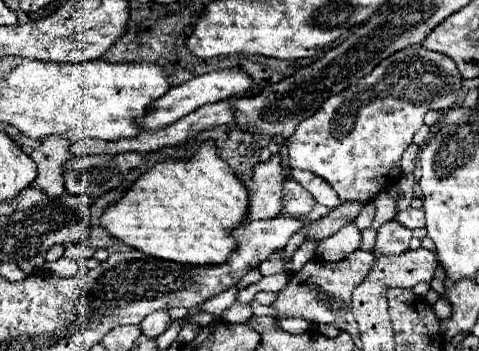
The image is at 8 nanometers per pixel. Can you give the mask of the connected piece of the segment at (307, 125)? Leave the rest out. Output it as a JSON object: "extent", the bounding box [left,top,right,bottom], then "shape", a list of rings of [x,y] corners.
{"extent":[289,46,463,202],"shape":[[[407,46],[389,58],[381,60],[371,74],[363,76],[357,84],[345,88],[343,92],[329,96],[323,106],[303,120],[293,132],[289,142],[289,164],[291,168],[309,170],[321,176],[333,186],[339,198],[369,202],[383,188],[397,182],[401,176],[401,154],[411,144],[415,132],[423,126],[423,118],[429,110],[449,110],[461,102],[463,76],[457,64],[443,52],[425,50],[421,46]]]}

